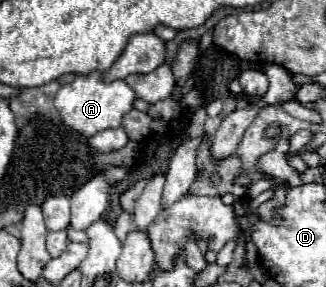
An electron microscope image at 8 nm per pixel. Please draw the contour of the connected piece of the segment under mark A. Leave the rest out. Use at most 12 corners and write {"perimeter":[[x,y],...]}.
{"perimeter":[[78,74],[54,96],[62,122],[90,138],[120,128],[136,94]]}

